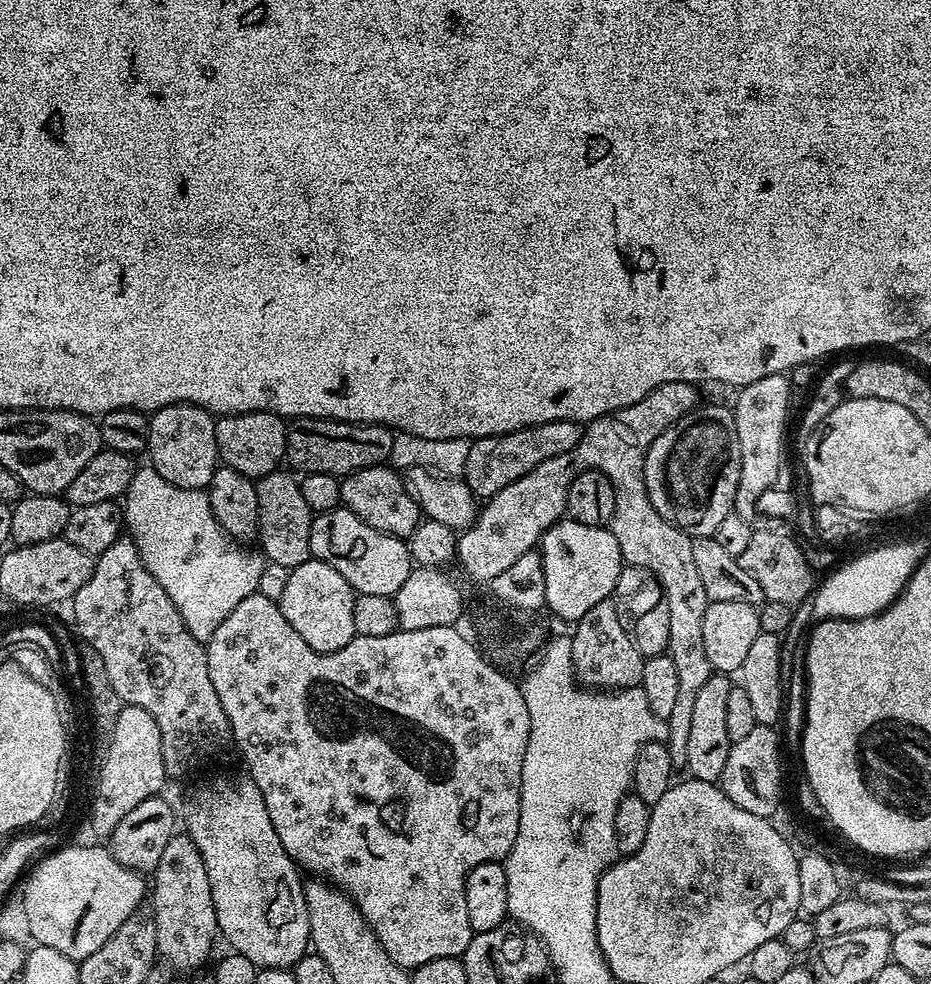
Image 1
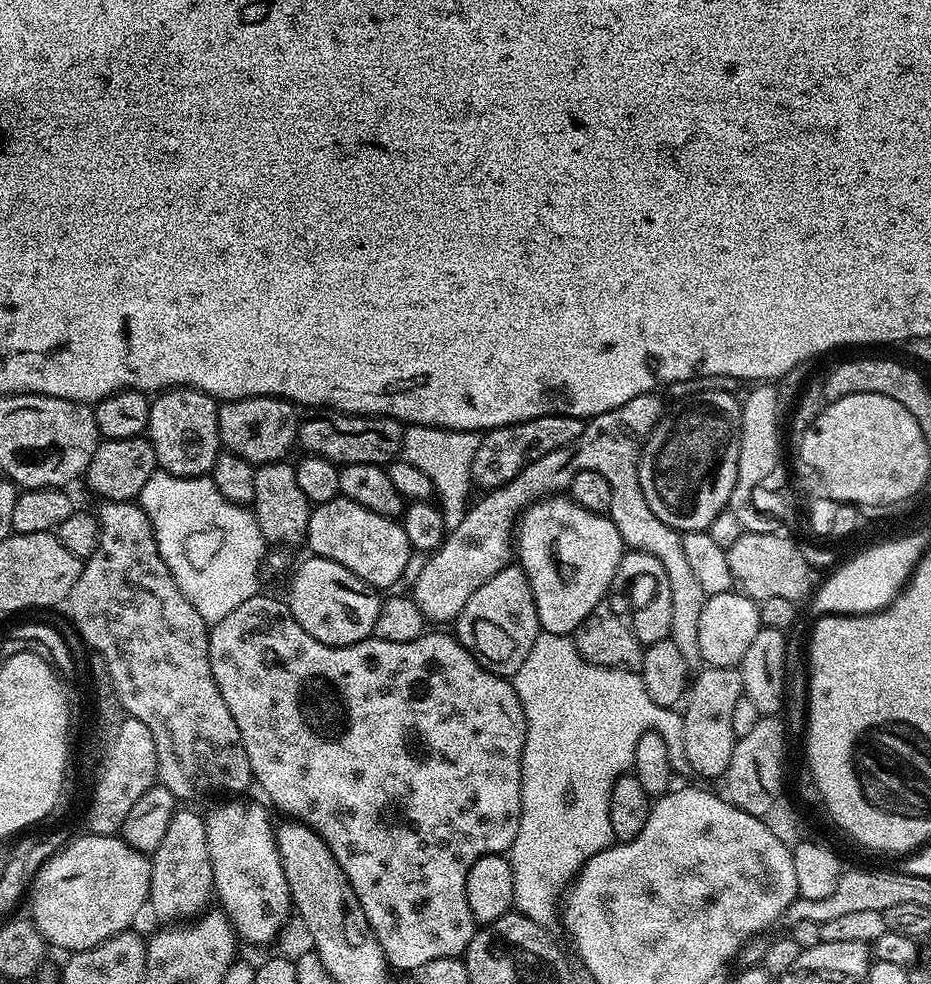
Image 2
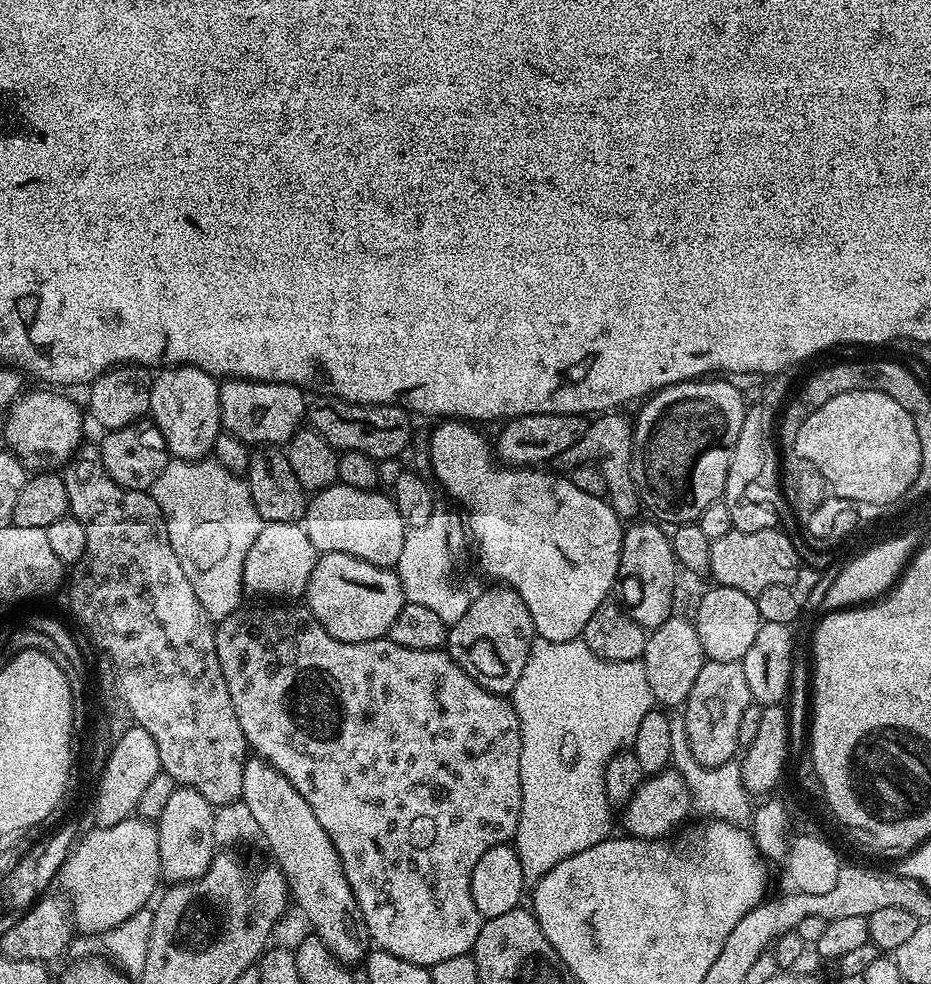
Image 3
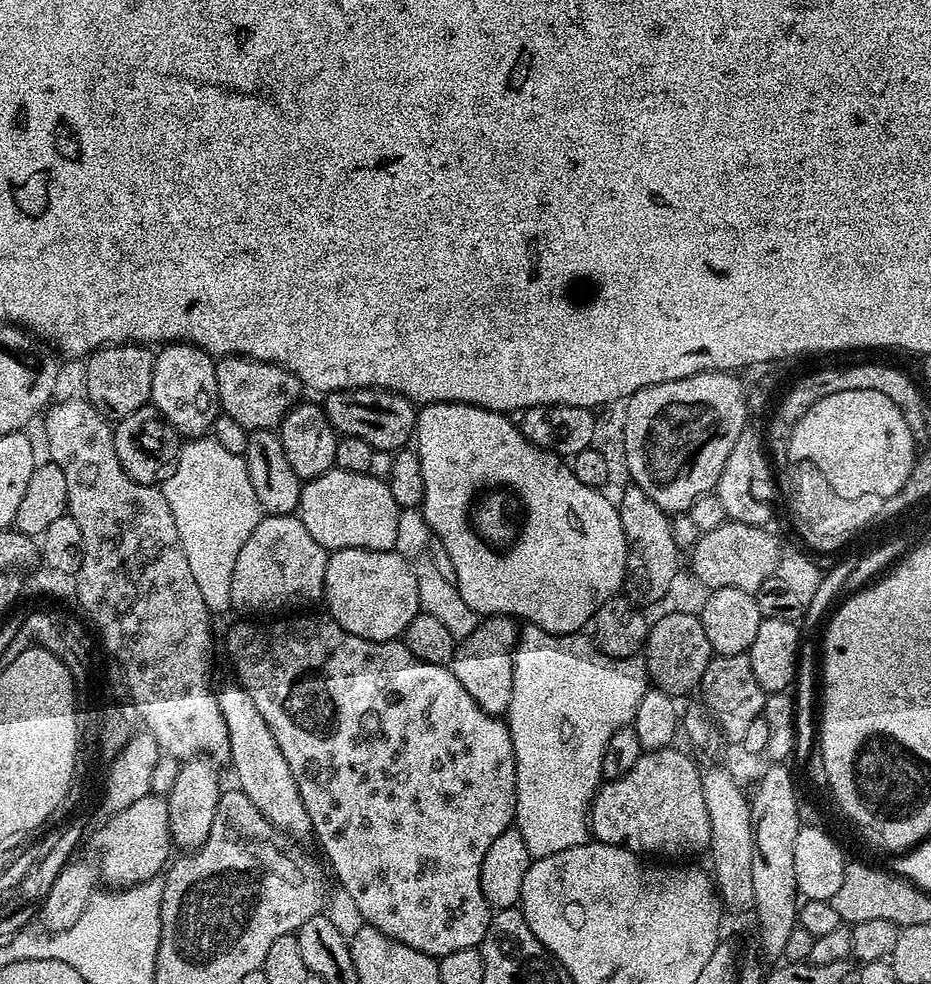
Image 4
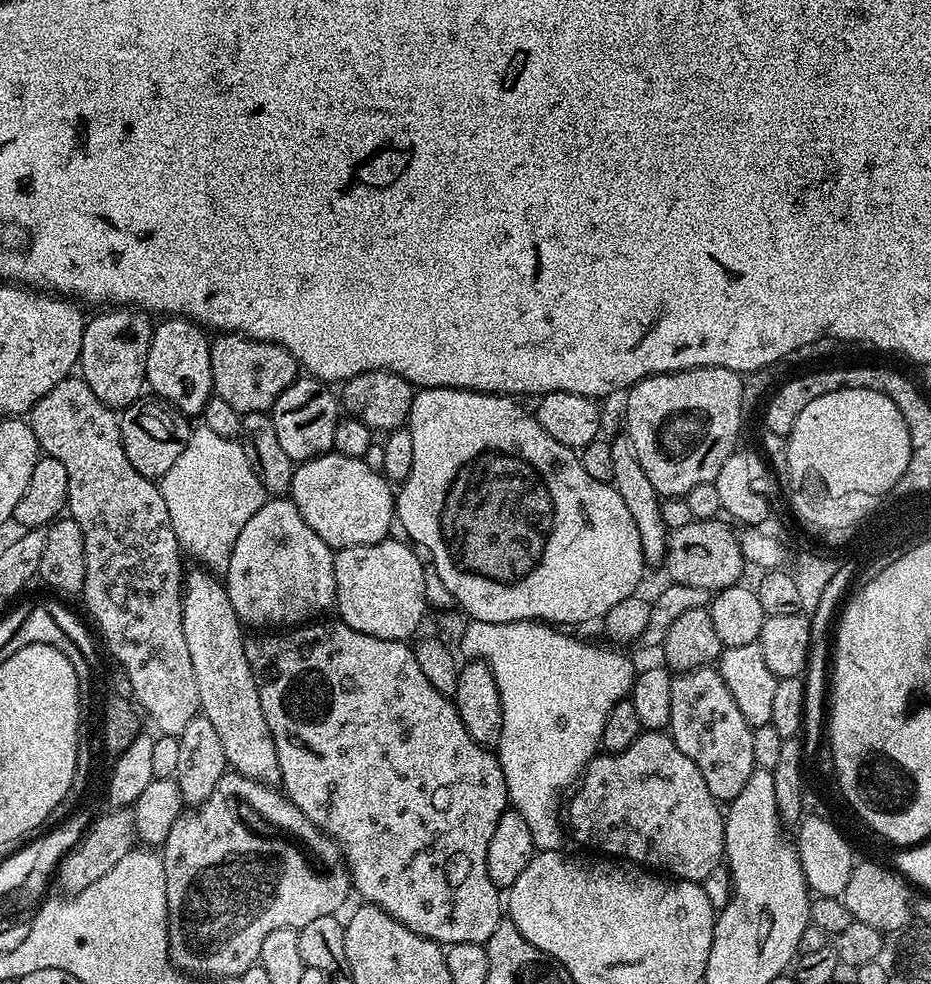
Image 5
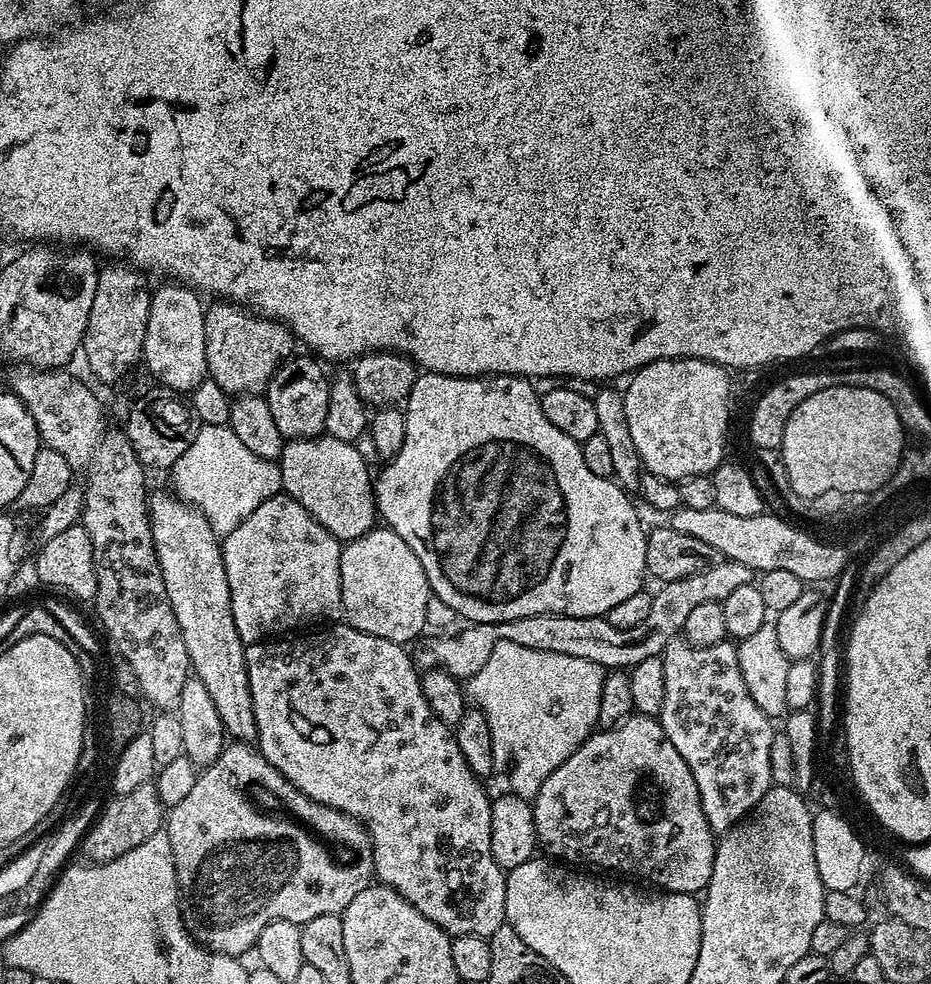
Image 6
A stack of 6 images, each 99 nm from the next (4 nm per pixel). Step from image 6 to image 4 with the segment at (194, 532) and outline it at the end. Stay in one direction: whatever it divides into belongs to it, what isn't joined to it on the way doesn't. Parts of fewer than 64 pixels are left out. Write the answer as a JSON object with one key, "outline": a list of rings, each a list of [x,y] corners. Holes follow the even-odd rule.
{"outline":[[[229,682],[217,691],[218,710],[222,710],[222,722],[226,722],[226,734],[230,734],[230,754],[228,760],[232,764],[232,772],[236,775],[235,787],[256,807],[257,813],[269,820],[271,827],[289,837],[309,835],[312,832],[310,814],[306,814],[306,802],[302,802],[302,794],[298,794],[298,782],[294,782],[294,774],[290,774],[290,766],[278,750],[270,728],[258,708],[242,690],[240,685]]]}

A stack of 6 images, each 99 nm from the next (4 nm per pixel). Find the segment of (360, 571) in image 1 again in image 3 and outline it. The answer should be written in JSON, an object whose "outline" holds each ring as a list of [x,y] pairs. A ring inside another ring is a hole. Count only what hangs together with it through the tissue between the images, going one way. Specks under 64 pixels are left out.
{"outline":[[[339,482],[315,493],[308,501],[302,521],[317,553],[337,552],[362,558],[379,568],[395,569],[406,525],[391,495],[371,488],[355,488]]]}

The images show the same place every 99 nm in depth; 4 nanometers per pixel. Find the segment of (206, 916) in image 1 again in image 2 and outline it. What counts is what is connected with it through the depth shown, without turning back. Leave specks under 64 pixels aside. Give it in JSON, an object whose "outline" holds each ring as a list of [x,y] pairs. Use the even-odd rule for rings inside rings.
{"outline":[[[183,810],[173,812],[170,826],[166,826],[166,835],[162,837],[158,850],[151,853],[150,859],[152,869],[148,904],[164,922],[188,922],[209,907],[208,899],[211,901],[214,896],[212,863],[201,813]]]}

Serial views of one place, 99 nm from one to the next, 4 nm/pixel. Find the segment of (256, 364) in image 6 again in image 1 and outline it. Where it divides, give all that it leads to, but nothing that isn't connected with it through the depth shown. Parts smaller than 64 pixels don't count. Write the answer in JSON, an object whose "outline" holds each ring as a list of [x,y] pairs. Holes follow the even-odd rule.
{"outline":[[[271,411],[219,417],[216,422],[216,445],[223,467],[238,470],[238,474],[248,476],[254,482],[277,471],[286,460],[288,429],[285,417],[276,416]]]}

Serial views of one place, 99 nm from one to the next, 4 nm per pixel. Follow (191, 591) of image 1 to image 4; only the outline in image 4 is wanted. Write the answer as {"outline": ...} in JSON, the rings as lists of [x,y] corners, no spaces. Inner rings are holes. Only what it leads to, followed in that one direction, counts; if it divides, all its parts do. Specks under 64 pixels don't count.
{"outline":[[[211,438],[189,439],[181,447],[174,467],[163,477],[162,491],[166,502],[170,502],[170,514],[174,514],[174,526],[178,526],[190,574],[194,574],[194,582],[202,590],[209,613],[229,611],[234,562],[262,518],[258,494],[254,494],[243,456],[230,454]]]}

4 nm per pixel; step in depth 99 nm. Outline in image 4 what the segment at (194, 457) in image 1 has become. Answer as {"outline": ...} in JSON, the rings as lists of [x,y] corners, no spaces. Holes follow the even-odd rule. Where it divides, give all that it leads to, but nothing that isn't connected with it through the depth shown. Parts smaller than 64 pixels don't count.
{"outline":[[[179,342],[163,345],[155,358],[151,403],[181,437],[207,437],[217,416],[221,415],[216,360],[209,352],[203,352],[198,344]]]}

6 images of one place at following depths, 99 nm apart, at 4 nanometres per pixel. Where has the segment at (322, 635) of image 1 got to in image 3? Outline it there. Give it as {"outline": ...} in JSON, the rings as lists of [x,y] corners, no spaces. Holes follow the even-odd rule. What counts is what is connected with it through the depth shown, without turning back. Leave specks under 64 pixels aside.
{"outline":[[[326,552],[317,555],[314,574],[310,574],[308,583],[306,607],[326,630],[326,634],[330,634],[338,642],[370,642],[385,639],[390,626],[394,626],[394,618],[398,618],[398,610],[402,610],[405,603],[403,588],[393,569],[379,568],[350,554]]]}

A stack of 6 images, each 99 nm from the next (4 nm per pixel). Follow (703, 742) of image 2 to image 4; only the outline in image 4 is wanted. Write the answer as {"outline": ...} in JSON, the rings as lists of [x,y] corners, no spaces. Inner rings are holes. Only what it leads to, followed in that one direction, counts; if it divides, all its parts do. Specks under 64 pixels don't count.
{"outline":[[[745,654],[713,655],[712,661],[706,666],[706,674],[702,674],[698,692],[704,695],[703,707],[716,721],[725,741],[739,742],[750,722],[754,722],[754,718],[761,716],[764,710],[766,694],[762,686],[758,686],[758,678],[754,678],[754,670],[750,670],[750,662]]]}

